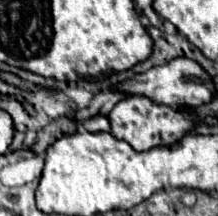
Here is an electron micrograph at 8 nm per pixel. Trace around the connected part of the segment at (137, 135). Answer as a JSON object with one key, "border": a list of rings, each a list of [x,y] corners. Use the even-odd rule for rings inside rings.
{"border":[[[147,97],[121,99],[111,109],[111,113],[107,117],[109,117],[109,125],[111,125],[109,133],[113,133],[113,137],[117,137],[121,141],[127,141],[137,151],[147,151],[147,149],[159,147],[159,145],[173,145],[183,135],[187,135],[189,129],[195,127],[193,117],[185,109],[173,109],[173,107],[167,107],[167,105],[155,105]]]}

